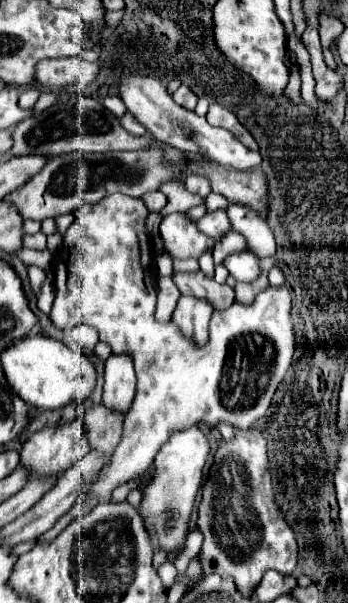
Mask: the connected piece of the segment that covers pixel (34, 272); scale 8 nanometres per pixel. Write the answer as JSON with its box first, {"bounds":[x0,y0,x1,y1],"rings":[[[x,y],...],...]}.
{"bounds":[28,265,45,295],"rings":[[[29,265],[28,277],[34,292],[36,295],[39,295],[41,291],[41,285],[43,285],[43,281],[45,281],[45,271],[43,271],[41,267]]]}

